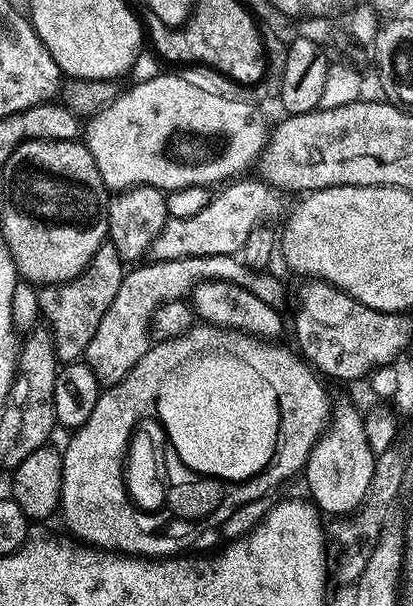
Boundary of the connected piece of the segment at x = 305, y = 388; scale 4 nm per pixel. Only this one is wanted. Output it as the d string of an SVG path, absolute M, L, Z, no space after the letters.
M264 344L261 349L255 350L261 360L250 362L253 364L253 372L257 372L261 380L265 380L267 385L273 388L279 402L283 402L283 442L279 442L279 447L275 449L275 454L267 465L271 474L262 470L252 478L238 483L243 487L243 498L252 498L253 501L258 500L255 494L259 494L259 490L265 490L269 495L272 493L267 488L271 488L271 482L282 487L290 474L295 474L298 470L300 473L306 467L307 457L323 437L333 414L333 405L331 406L330 400L327 399L326 388L318 382L320 379L316 371L311 369L306 361L297 356L294 358L288 352L288 349L282 347L275 352L275 344Z

